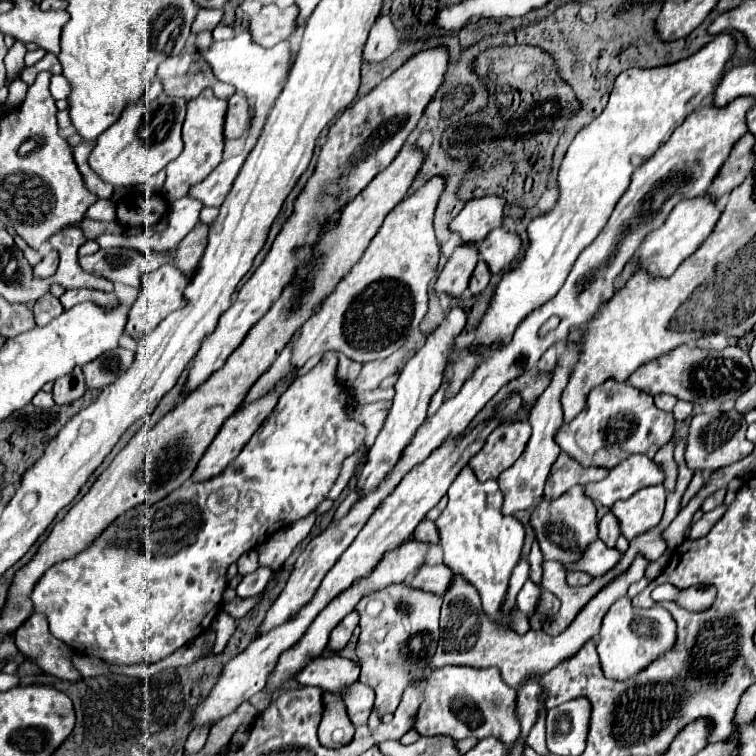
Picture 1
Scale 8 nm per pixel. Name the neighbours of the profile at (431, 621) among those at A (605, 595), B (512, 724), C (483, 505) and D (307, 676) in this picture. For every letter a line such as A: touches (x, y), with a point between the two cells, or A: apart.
A: touches (438, 633)
B: touches (426, 677)
C: apart
D: touches (360, 670)

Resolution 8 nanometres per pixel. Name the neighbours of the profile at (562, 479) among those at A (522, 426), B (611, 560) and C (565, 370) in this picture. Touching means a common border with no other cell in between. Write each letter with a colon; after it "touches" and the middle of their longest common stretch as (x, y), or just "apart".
A: apart
B: apart
C: touches (549, 472)

